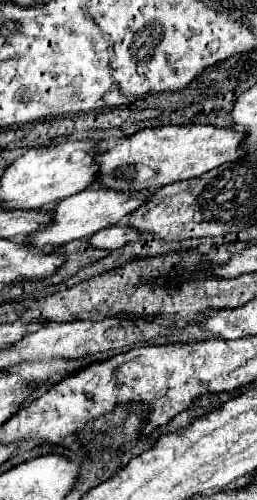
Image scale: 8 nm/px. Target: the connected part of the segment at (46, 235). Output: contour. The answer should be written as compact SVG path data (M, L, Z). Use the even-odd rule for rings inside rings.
M86 189L82 193L66 197L64 201L58 201L56 209L52 209L54 223L48 225L46 229L40 229L40 231L32 233L28 237L28 241L36 249L50 249L50 247L70 243L74 239L90 237L100 229L106 229L106 227L112 227L112 225L120 223L126 215L136 211L136 207L146 203L150 199L150 195L152 193L148 189L144 189L140 193L120 193L120 191L114 191L114 189Z

